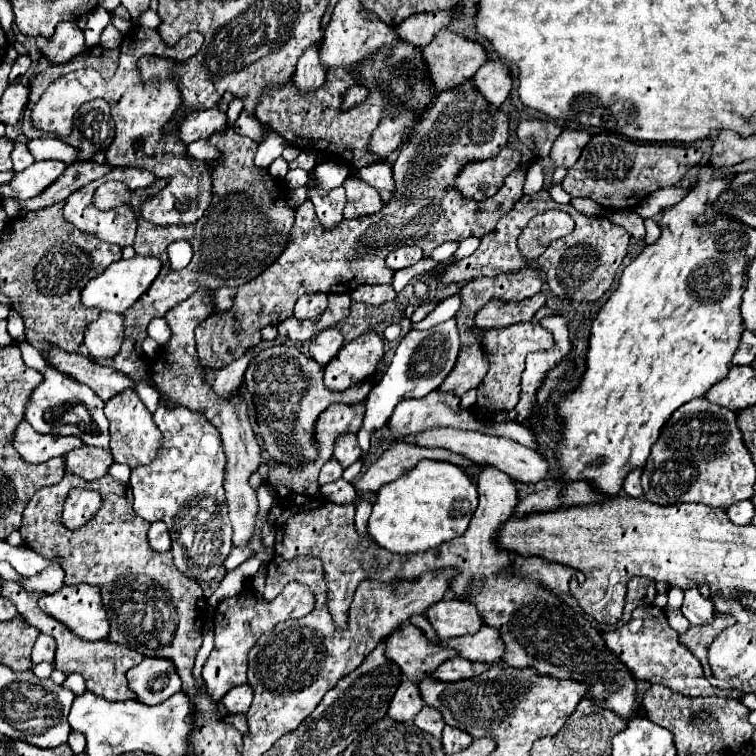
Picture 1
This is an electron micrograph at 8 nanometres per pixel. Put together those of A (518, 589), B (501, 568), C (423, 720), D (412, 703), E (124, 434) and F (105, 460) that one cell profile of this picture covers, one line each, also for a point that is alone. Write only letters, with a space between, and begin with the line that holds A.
A B
C
D
E
F

